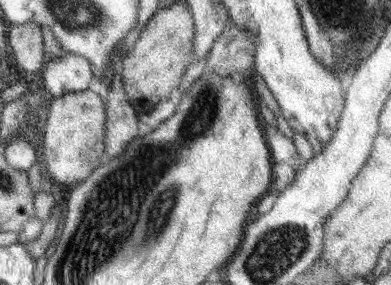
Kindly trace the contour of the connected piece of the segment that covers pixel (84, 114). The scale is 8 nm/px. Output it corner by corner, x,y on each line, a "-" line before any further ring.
89,89
81,93
65,93
47,103
41,121
43,139
37,145
37,155
53,181
69,185
85,181
101,163
105,163
105,101

